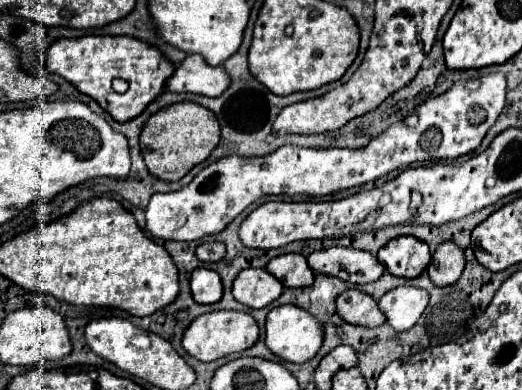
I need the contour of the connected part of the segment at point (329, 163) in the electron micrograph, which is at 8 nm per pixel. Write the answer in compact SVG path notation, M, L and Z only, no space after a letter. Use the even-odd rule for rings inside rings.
M488 73L476 79L468 81L456 81L446 93L436 95L432 99L426 99L424 103L416 105L414 111L408 115L406 123L394 123L392 127L384 129L378 139L372 139L368 147L362 149L342 149L342 147L330 147L330 149L310 149L310 147L296 147L296 145L284 145L272 151L266 157L238 157L228 155L208 167L204 167L190 185L170 191L170 193L156 193L152 195L148 207L146 207L146 229L162 239L174 239L174 241L198 241L206 235L220 233L226 229L226 225L242 213L248 205L258 201L264 195L332 195L338 191L346 191L350 187L364 185L376 177L382 177L398 167L420 163L420 161L442 161L442 159L456 159L470 151L474 151L486 131L494 125L500 111L506 103L506 75L504 73Z

